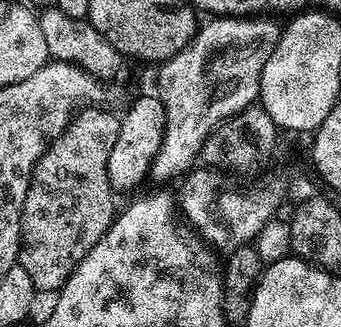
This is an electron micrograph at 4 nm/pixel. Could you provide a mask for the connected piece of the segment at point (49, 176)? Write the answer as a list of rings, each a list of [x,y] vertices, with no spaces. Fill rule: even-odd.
[[[86,109],[73,118],[63,134],[53,139],[32,171],[32,181],[28,185],[26,201],[20,218],[20,258],[18,265],[30,273],[37,292],[55,292],[64,286],[65,281],[74,273],[74,269],[98,245],[98,241],[112,228],[116,220],[118,193],[110,185],[108,162],[110,149],[118,141],[118,129],[121,116],[111,115],[104,109]]]

